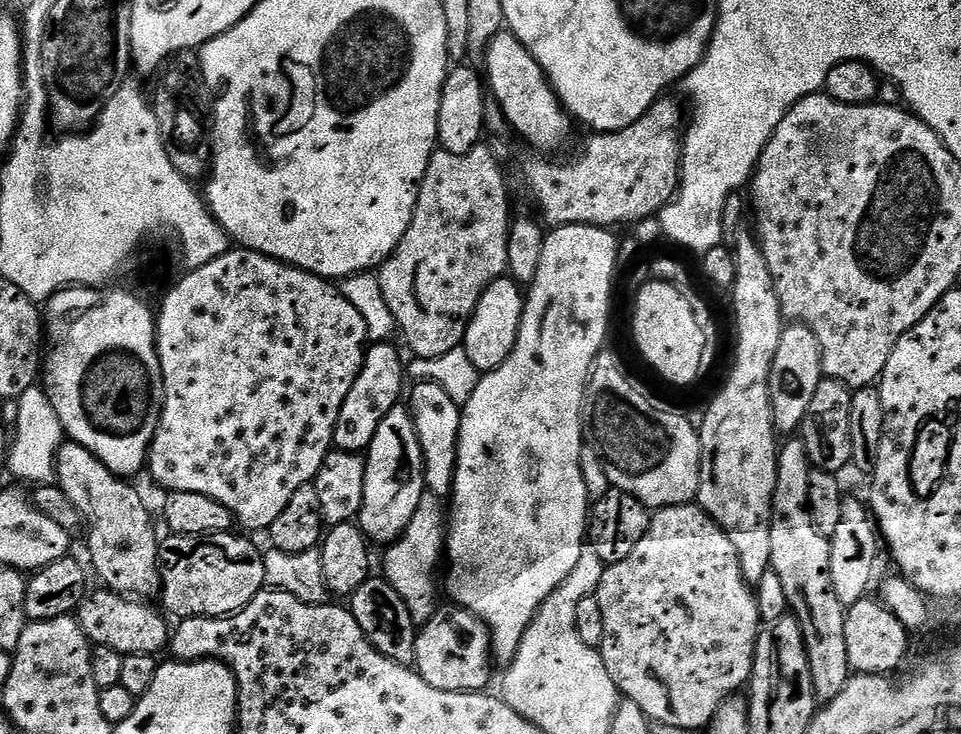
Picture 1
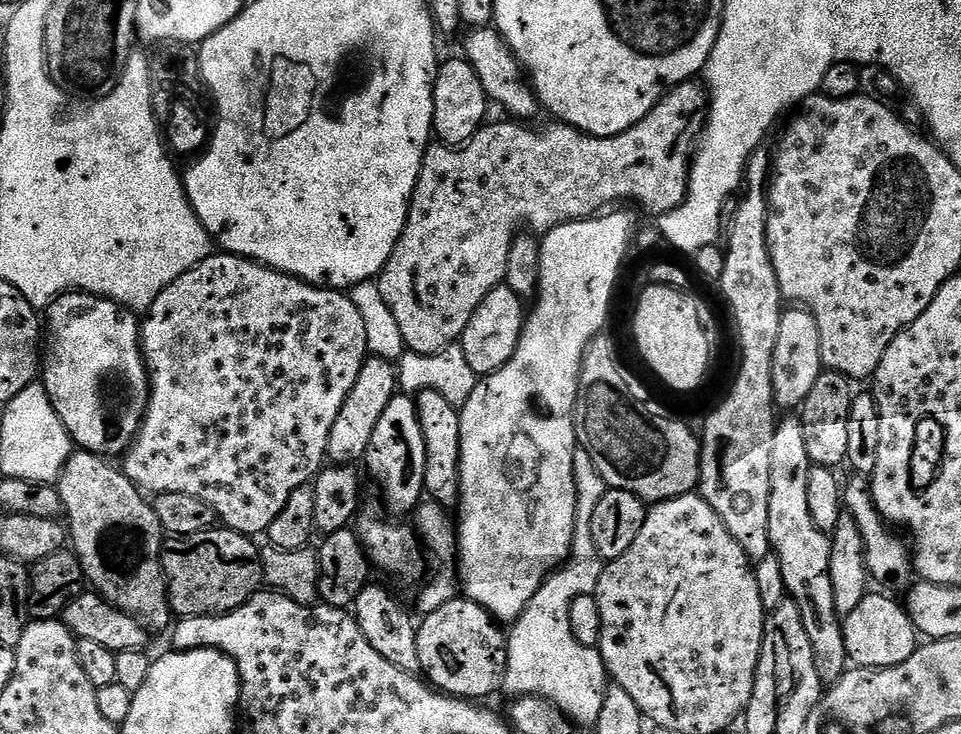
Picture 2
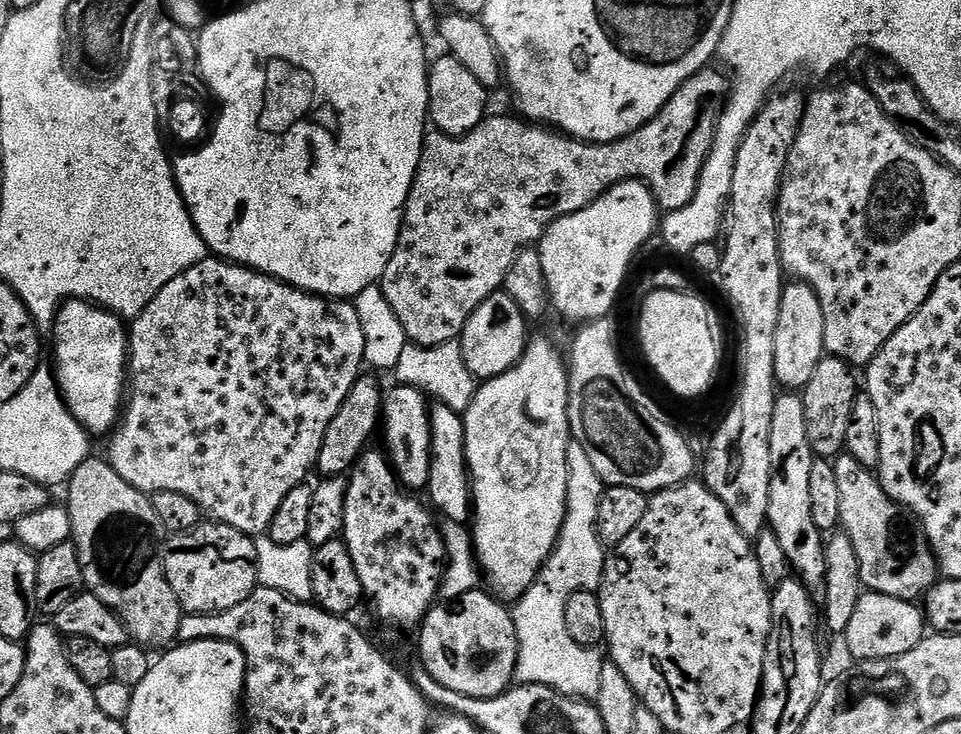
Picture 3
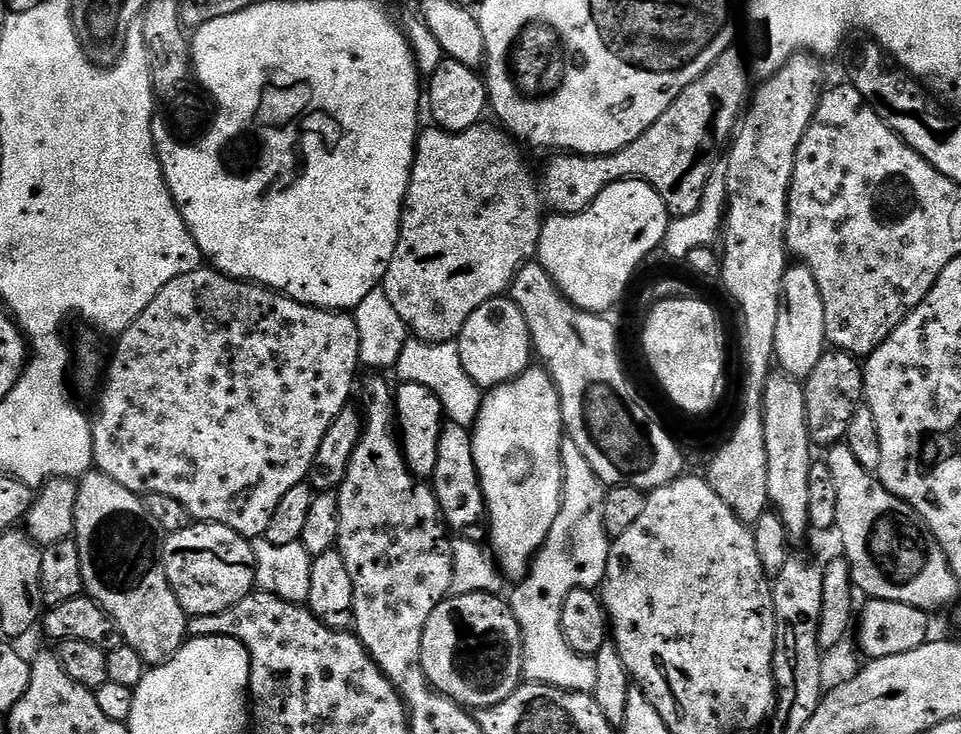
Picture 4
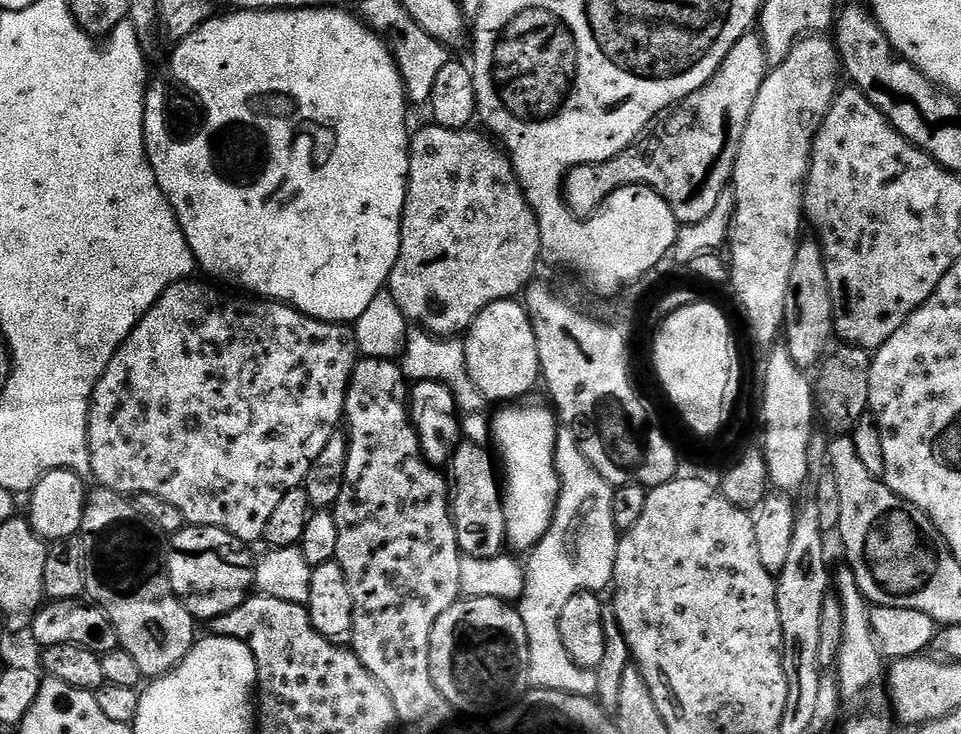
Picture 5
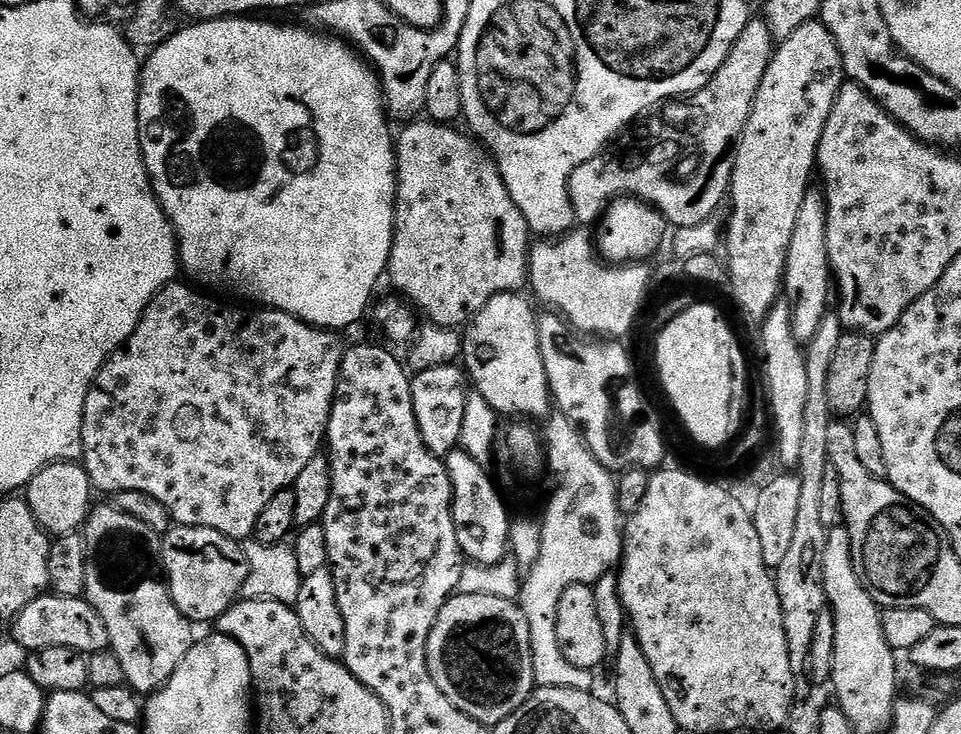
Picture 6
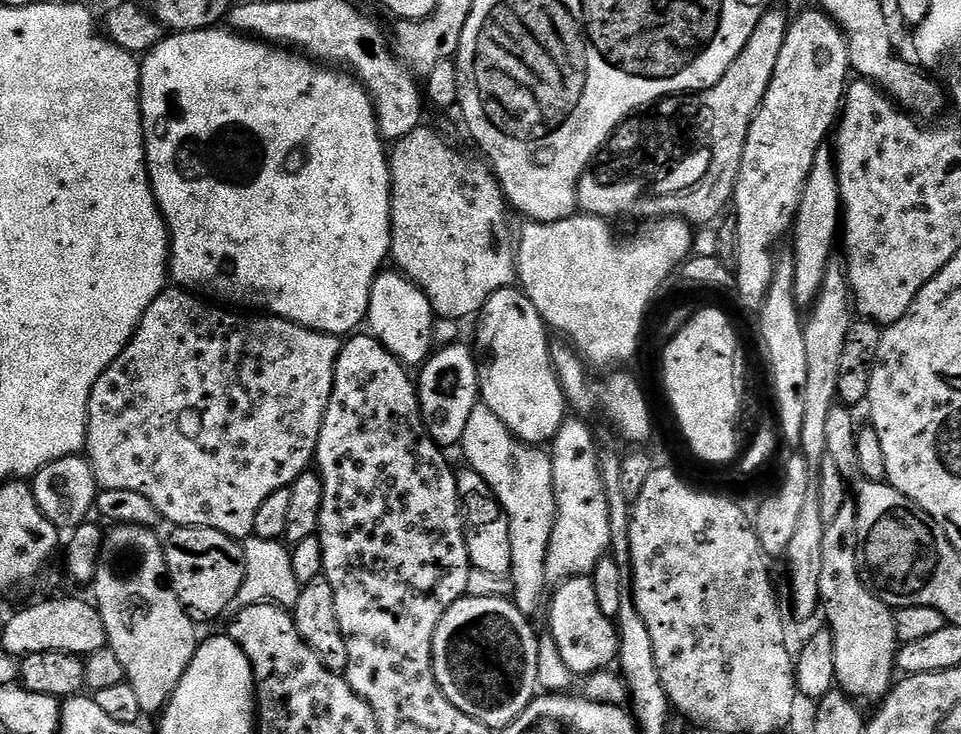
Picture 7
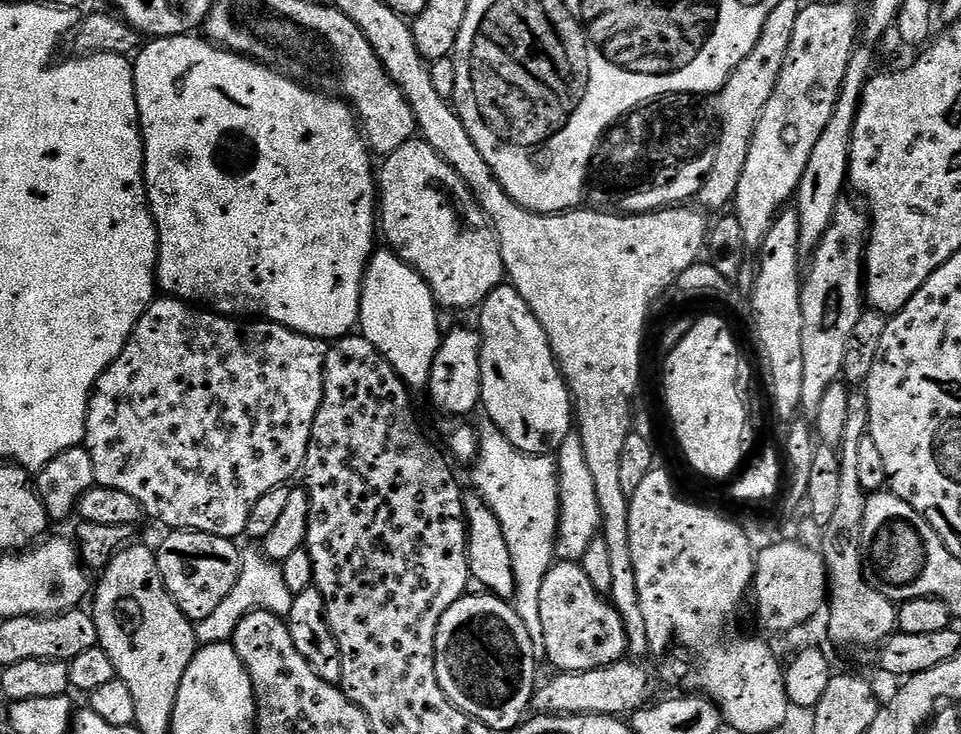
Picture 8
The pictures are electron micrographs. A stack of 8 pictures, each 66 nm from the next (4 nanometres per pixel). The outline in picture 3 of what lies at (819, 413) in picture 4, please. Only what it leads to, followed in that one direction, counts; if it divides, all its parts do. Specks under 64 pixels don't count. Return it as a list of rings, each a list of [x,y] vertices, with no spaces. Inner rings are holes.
[[[824,355],[814,370],[814,378],[802,389],[806,410],[806,438],[810,438],[812,455],[816,458],[835,458],[846,449],[846,430],[858,395],[853,365],[836,356]]]

